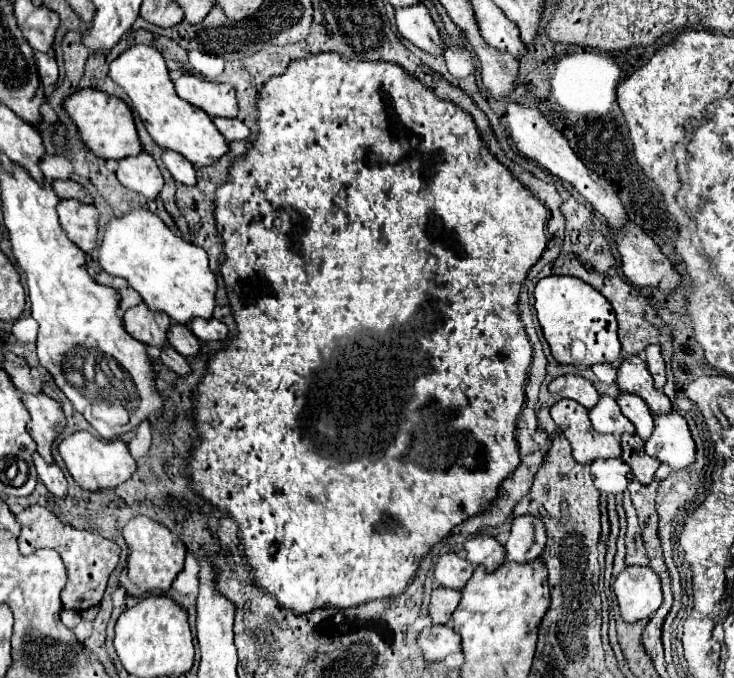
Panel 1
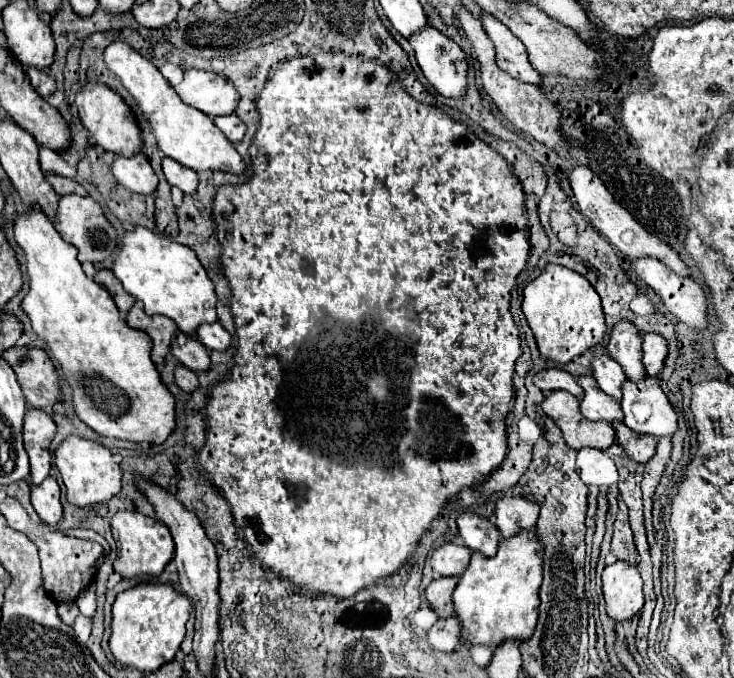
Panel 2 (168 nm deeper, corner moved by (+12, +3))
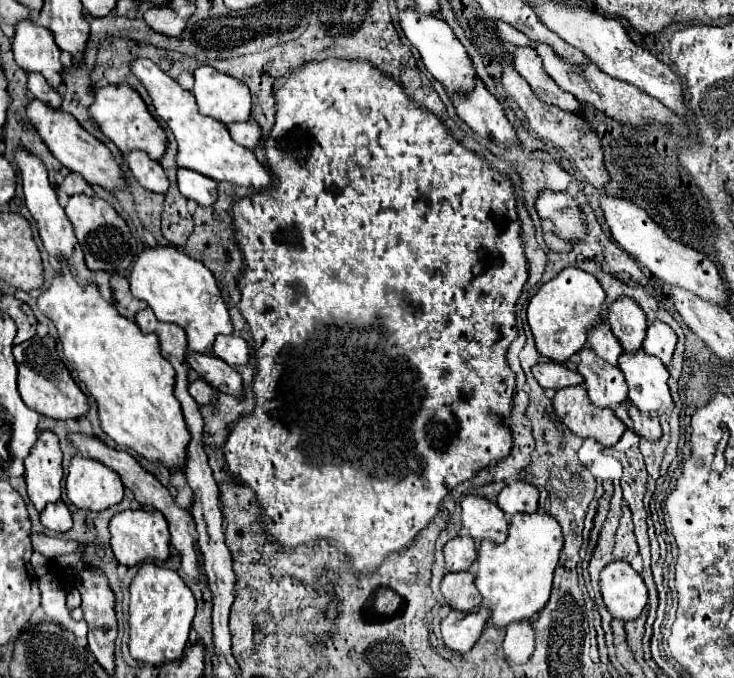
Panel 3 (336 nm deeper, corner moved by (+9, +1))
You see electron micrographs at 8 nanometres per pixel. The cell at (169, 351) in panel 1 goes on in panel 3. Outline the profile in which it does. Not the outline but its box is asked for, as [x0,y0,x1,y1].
[189,379,215,405]

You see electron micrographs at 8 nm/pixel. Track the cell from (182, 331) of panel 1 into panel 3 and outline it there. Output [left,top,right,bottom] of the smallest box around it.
[187,353,241,395]

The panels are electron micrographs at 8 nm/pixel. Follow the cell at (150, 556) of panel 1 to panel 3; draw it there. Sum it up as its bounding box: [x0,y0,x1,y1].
[111,511,169,567]

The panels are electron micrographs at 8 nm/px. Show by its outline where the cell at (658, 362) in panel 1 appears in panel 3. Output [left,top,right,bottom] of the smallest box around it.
[643,321,677,367]

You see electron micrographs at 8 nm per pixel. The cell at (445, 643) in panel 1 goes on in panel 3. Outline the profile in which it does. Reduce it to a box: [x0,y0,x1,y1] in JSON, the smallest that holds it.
[441,607,487,653]

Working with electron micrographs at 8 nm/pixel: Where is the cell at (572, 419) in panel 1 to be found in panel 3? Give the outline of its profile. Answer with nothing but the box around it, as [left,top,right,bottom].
[553,385,625,447]

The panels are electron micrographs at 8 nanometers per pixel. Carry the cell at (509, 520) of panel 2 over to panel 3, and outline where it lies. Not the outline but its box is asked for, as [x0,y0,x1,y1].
[497,483,539,521]

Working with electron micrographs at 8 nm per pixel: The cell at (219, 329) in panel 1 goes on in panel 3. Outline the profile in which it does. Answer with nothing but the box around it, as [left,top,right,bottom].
[213,335,249,367]

